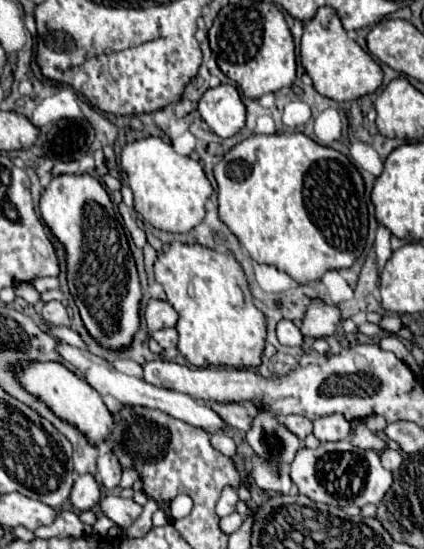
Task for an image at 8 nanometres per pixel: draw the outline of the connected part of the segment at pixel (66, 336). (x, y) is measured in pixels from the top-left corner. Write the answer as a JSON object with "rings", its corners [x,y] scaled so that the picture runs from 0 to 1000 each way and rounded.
{"rings":[[[120,594],[113,599],[113,605],[120,605],[134,619],[160,625],[163,628],[179,630],[184,634],[203,632],[196,619],[191,619],[191,612],[177,605],[177,601],[167,601],[167,597]]]}

